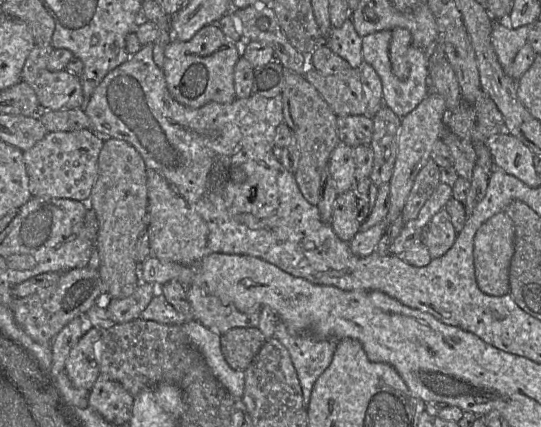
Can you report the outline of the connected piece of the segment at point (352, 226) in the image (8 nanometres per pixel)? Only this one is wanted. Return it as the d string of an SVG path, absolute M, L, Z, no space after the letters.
M354 188L337 195L330 224L337 237L347 243L350 243L357 232L360 231L362 223L358 216Z

